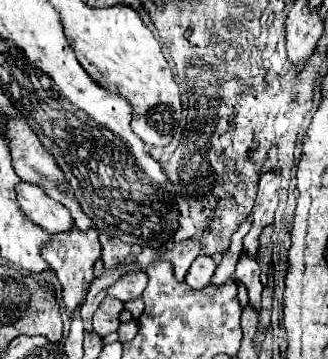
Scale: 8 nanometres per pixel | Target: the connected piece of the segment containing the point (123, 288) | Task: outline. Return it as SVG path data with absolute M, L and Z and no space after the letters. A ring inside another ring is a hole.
M137 268L137 270L131 270L127 274L123 274L111 288L109 288L109 294L119 298L121 302L127 302L131 298L139 298L143 294L147 286L147 274Z

